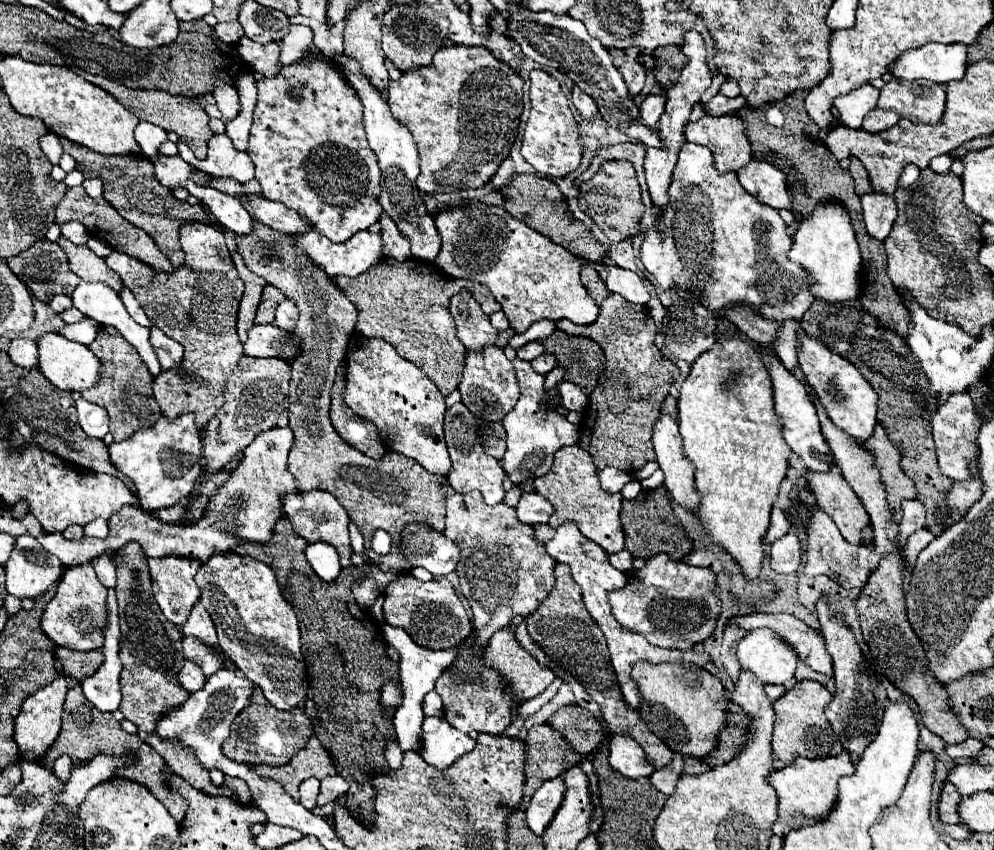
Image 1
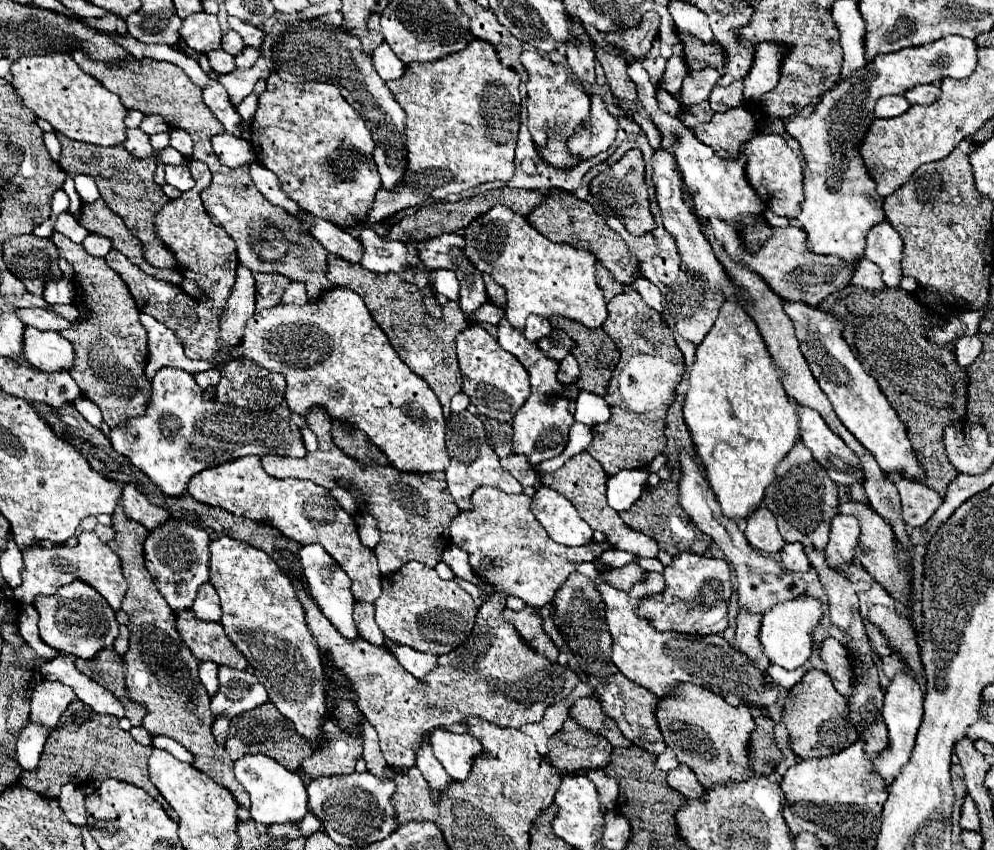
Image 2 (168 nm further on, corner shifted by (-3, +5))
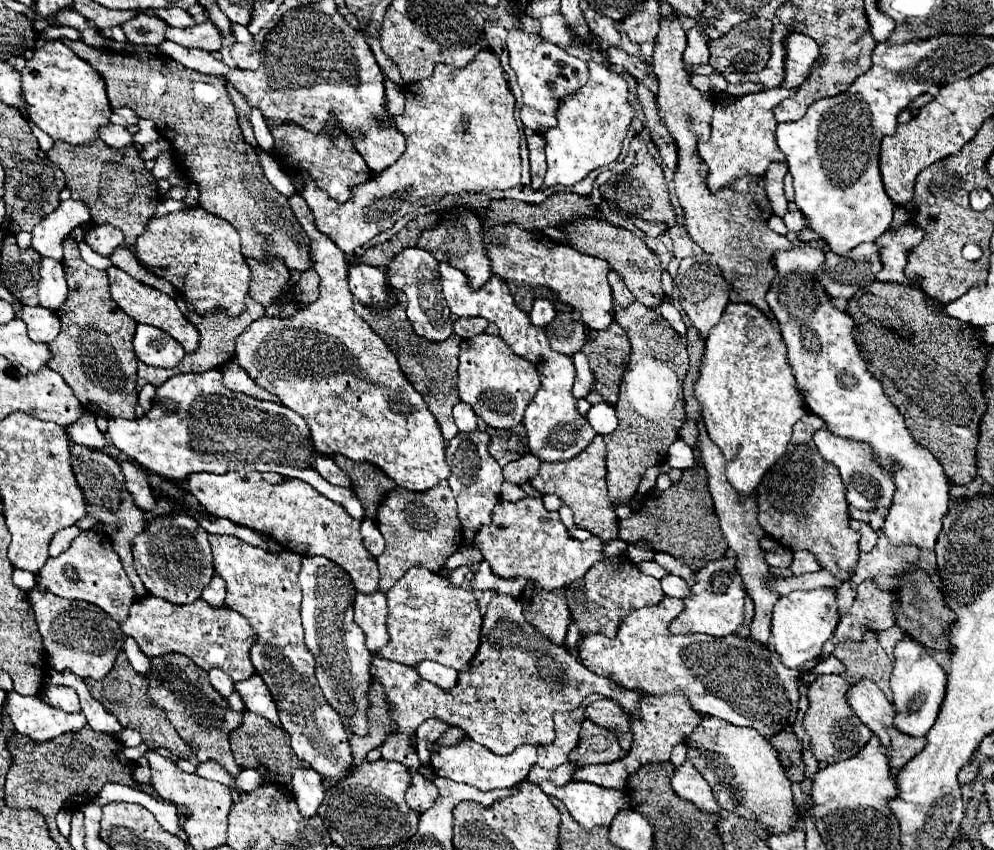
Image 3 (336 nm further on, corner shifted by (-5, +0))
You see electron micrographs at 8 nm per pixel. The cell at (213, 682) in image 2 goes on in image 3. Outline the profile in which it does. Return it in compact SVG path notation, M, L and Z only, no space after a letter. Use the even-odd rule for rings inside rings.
M210 670L208 672L208 678L210 678L210 684L222 694L222 696L230 696L234 692L234 682L232 678L224 672L224 670Z

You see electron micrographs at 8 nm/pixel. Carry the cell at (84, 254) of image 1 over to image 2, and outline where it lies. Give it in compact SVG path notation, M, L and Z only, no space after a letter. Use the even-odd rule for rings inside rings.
M54 233L52 241L76 271L74 307L80 311L80 317L68 331L62 331L78 351L78 361L74 361L70 375L80 385L82 395L102 409L104 423L110 427L118 427L132 417L142 417L152 395L152 385L144 371L148 343L146 331L138 321L134 297L122 277L106 265L104 257L90 255L82 245L72 243L62 233Z

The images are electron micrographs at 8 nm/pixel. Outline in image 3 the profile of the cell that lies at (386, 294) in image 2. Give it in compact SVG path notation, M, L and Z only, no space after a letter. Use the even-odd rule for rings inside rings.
M356 304L354 312L394 352L404 376L422 394L428 410L434 414L444 440L452 440L458 434L454 418L452 418L452 408L460 402L458 388L456 388L456 384L458 384L456 366L458 366L458 350L460 350L460 340L462 338L456 336L456 334L452 334L444 342L424 342L424 338L416 338L416 334L412 334L412 324L408 322L408 318L404 314L404 304L396 304L396 306L392 306L392 310L372 310L372 306Z

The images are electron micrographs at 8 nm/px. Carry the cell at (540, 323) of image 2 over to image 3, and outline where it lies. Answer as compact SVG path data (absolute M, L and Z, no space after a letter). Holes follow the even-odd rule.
M538 298L538 300L534 302L534 308L532 308L532 312L530 312L530 320L532 320L534 326L544 328L554 316L556 316L556 310L554 310L554 304L552 304L550 300Z

